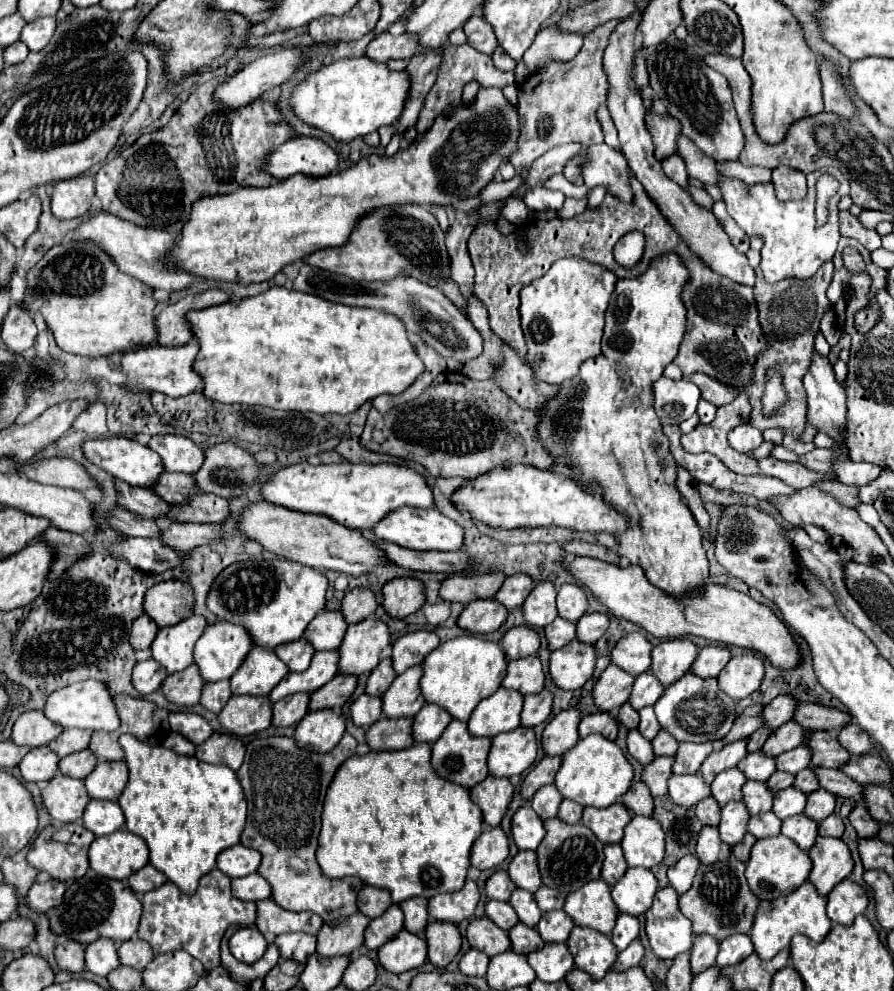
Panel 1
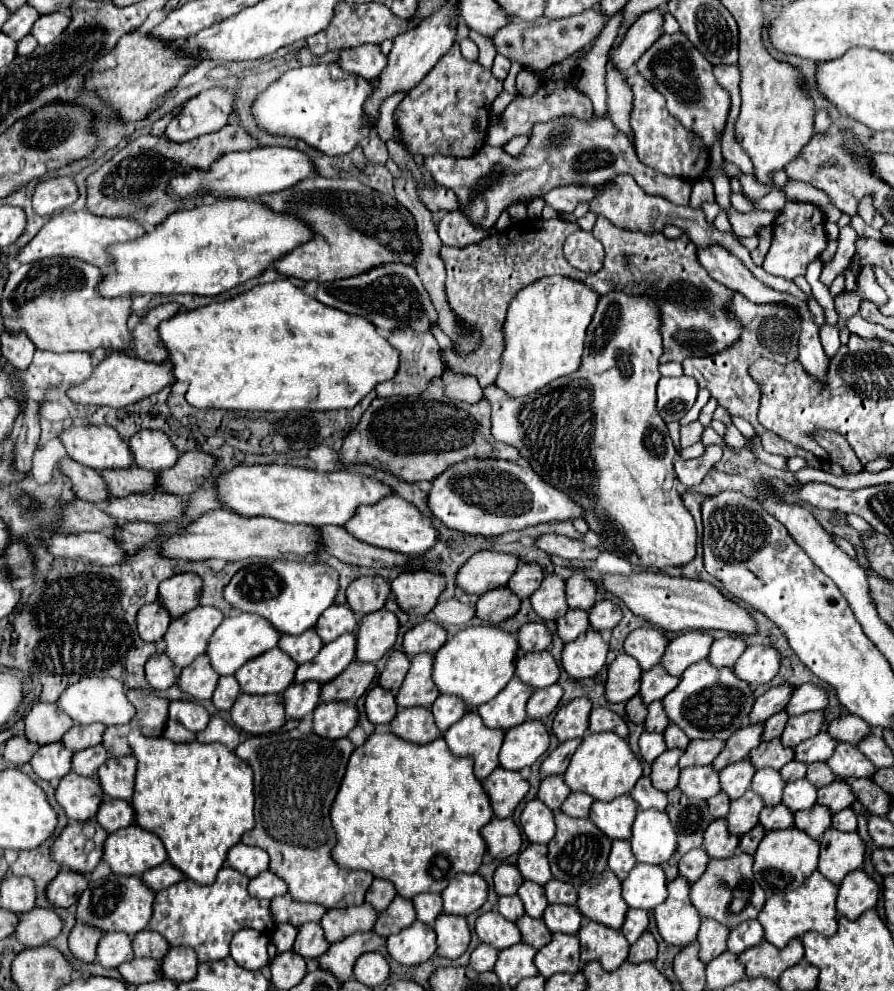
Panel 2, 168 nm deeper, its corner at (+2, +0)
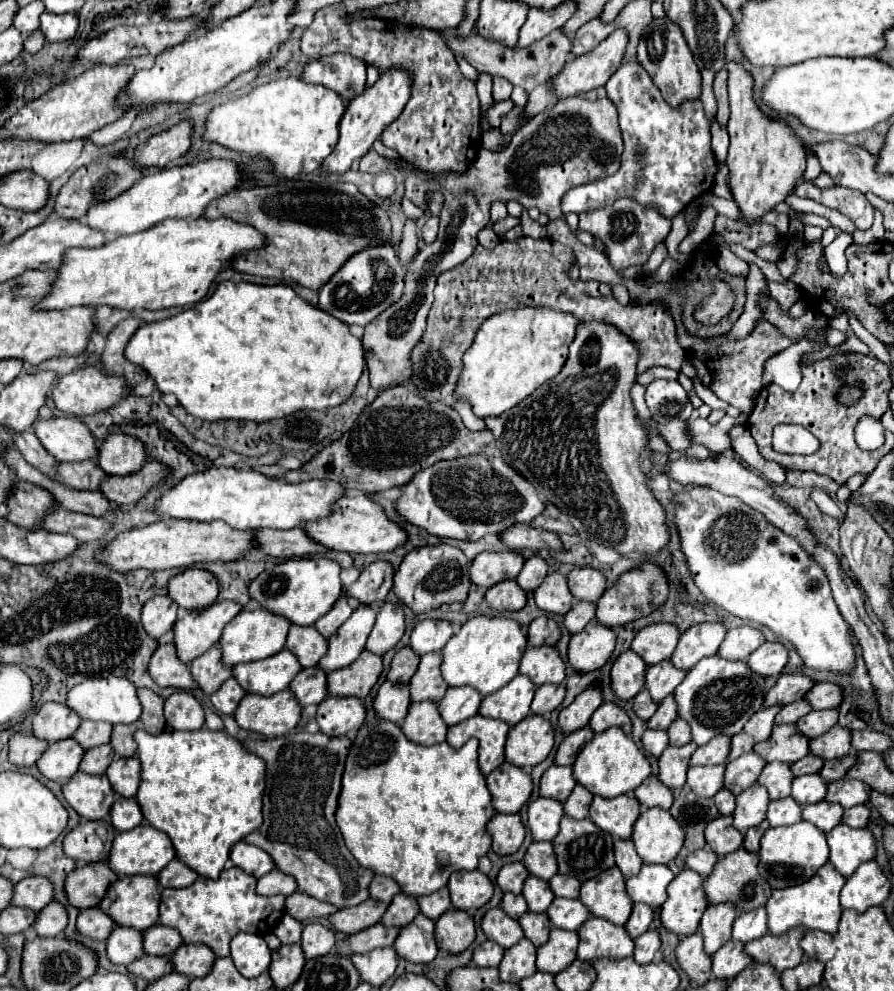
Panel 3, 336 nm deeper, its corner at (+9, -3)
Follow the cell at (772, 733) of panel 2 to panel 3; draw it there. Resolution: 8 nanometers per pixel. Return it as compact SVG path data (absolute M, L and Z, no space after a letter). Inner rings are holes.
M796 701L796 703L790 703L790 705L784 705L780 709L780 713L776 715L774 723L776 725L784 725L784 723L796 723L802 715L806 715L810 711L810 705L806 705L806 701Z

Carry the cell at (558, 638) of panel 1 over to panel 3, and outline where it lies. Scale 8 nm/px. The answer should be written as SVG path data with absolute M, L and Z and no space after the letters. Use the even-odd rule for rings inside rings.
M576 601L572 605L572 609L564 615L564 627L568 629L570 635L580 633L592 619L594 619L594 603L586 603L586 601Z

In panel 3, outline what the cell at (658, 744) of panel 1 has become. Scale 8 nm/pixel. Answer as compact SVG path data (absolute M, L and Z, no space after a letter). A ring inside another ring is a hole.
M682 719L672 721L672 725L668 727L668 741L674 747L680 747L680 745L686 745L686 743L692 741L690 727L686 725L686 721L682 721Z

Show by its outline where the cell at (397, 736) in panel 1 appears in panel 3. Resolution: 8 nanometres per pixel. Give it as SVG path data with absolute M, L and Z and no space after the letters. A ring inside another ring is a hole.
M412 703L406 719L400 723L402 733L418 745L436 745L446 739L448 725L442 721L436 703Z

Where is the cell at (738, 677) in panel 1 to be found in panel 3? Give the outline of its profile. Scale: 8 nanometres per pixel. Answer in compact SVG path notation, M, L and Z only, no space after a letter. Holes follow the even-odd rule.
M764 643L748 657L748 667L762 677L778 675L788 661L788 653L782 643Z

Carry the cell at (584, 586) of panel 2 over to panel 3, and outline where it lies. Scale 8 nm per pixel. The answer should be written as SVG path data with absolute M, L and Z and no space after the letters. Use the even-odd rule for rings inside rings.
M576 567L568 573L568 589L578 601L596 603L606 587L606 577L598 569Z

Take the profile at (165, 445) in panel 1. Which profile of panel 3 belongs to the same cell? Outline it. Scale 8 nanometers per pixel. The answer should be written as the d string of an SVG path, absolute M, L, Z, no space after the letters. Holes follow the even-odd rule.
M108 435L98 449L98 465L108 475L136 473L148 461L146 445L132 435Z

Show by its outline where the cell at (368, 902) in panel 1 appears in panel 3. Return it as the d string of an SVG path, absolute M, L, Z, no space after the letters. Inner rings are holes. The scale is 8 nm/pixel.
M374 877L370 883L370 897L384 901L386 905L392 901L392 897L398 893L398 885L394 885L394 881L390 881L388 877Z

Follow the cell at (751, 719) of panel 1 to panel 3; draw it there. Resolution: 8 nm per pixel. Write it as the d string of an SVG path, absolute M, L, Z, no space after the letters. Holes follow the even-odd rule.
M780 675L776 685L766 693L764 705L772 707L772 705L794 703L804 697L804 693L806 693L806 689L810 689L810 685L814 685L814 683L804 675Z

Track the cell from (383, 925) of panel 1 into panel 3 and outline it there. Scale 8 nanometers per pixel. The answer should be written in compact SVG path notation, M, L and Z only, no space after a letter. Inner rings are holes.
M398 893L388 905L380 923L386 927L404 927L418 915L418 911L420 909L414 897L406 897L404 893Z

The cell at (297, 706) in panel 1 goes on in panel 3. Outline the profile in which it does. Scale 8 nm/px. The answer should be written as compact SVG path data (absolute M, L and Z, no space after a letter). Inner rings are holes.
M318 667L302 669L292 679L288 689L296 695L300 707L318 705L322 699L326 699L326 675L318 671Z

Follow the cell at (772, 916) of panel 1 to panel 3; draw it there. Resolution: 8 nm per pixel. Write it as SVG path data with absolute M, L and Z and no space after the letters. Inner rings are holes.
M826 863L826 865L822 865L822 869L818 869L818 873L810 881L804 881L802 885L794 885L790 889L772 891L772 895L766 903L768 931L772 935L784 935L792 927L806 927L806 929L820 929L826 933L836 933L840 913L842 913L838 895L840 895L840 889L844 883L846 883L846 879L840 877L840 873L836 873L836 869L832 869L832 865Z

